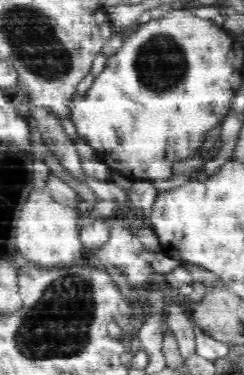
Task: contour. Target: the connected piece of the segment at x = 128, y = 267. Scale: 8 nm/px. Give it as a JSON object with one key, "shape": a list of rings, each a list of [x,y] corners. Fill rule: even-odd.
{"shape":[[[116,215],[111,226],[109,239],[101,249],[95,249],[92,254],[94,254],[94,257],[98,257],[99,262],[95,262],[97,265],[102,267],[105,263],[115,265],[115,267],[124,273],[131,287],[146,288],[150,283],[156,281],[157,278],[161,278],[161,276],[173,271],[175,267],[179,267],[181,264],[177,258],[173,259],[162,252],[152,252],[144,248],[131,225],[123,217]]]}

